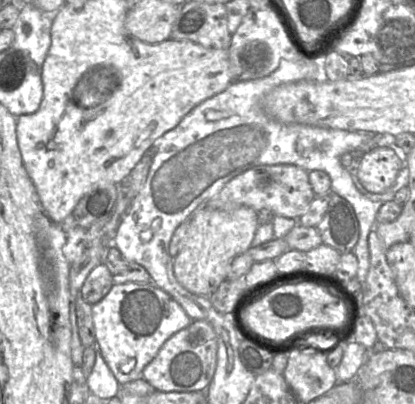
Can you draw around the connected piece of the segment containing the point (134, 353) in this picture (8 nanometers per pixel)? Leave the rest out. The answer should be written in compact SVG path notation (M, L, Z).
M153 283L114 284L102 300L92 305L92 319L96 344L119 385L142 378L144 367L165 341L192 322L172 297Z

